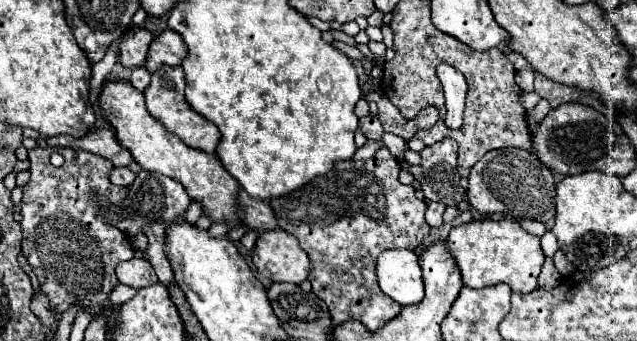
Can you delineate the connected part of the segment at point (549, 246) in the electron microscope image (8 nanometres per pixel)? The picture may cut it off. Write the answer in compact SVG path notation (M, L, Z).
M551 229L541 237L541 247L543 247L545 257L553 257L553 255L555 255L555 251L559 249L559 247L557 247L557 239L555 239L555 235L553 235L553 231L551 231Z

